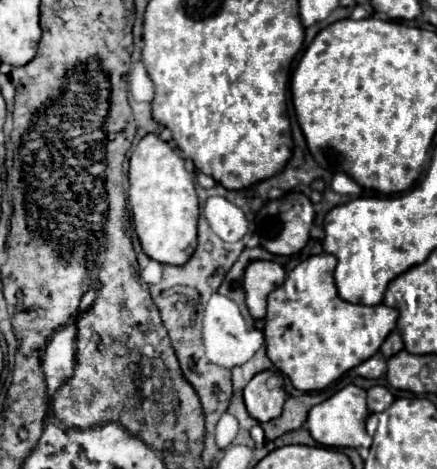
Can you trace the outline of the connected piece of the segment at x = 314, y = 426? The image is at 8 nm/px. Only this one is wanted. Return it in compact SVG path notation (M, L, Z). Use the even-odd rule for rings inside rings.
M346 385L344 389L340 389L338 393L334 393L326 401L310 409L306 427L314 437L314 441L324 447L366 447L368 449L372 443L372 437L366 433L366 427L364 427L366 417L368 417L366 391L356 385Z

